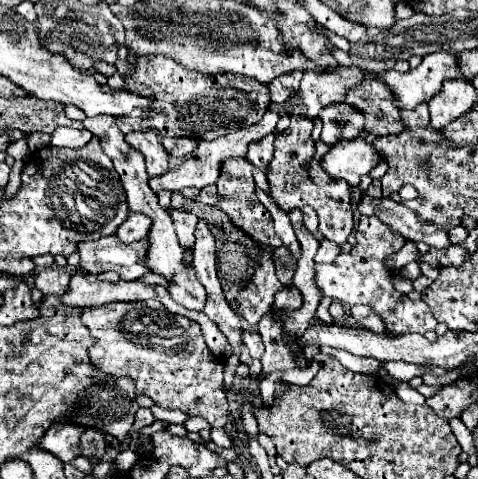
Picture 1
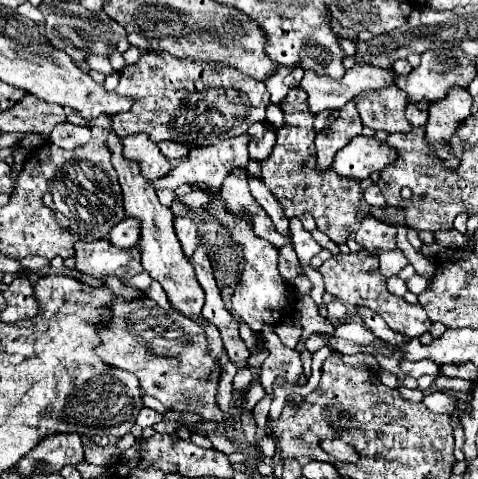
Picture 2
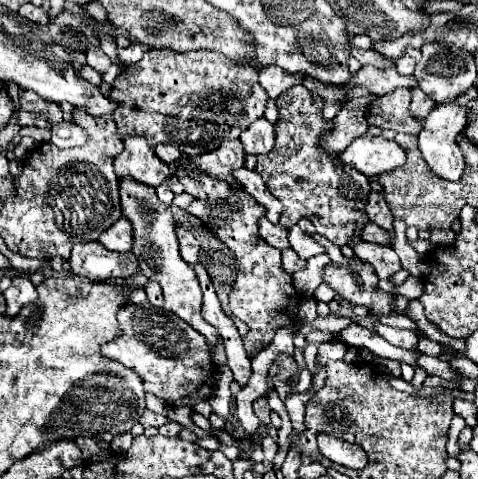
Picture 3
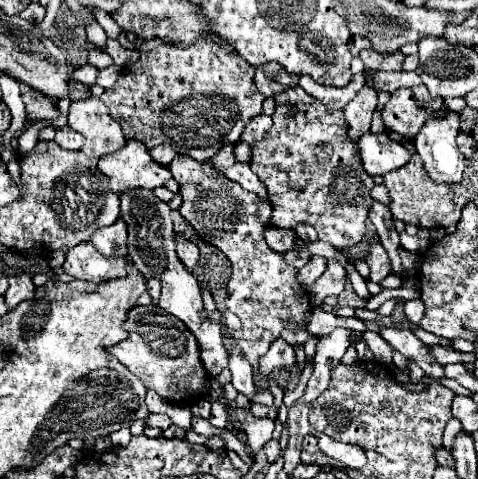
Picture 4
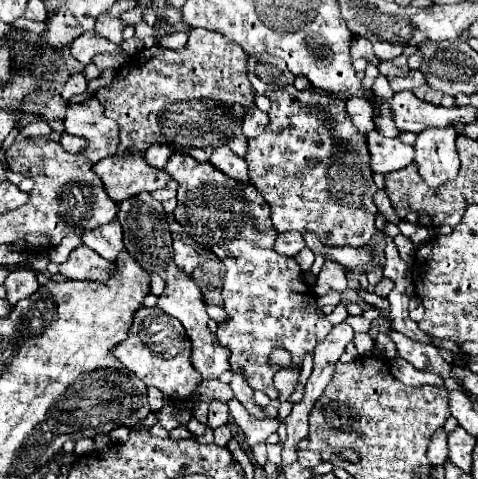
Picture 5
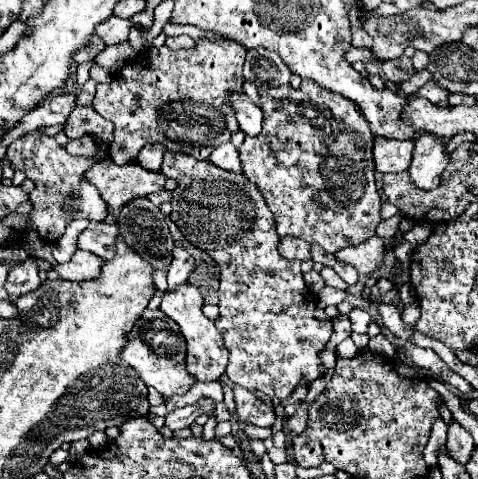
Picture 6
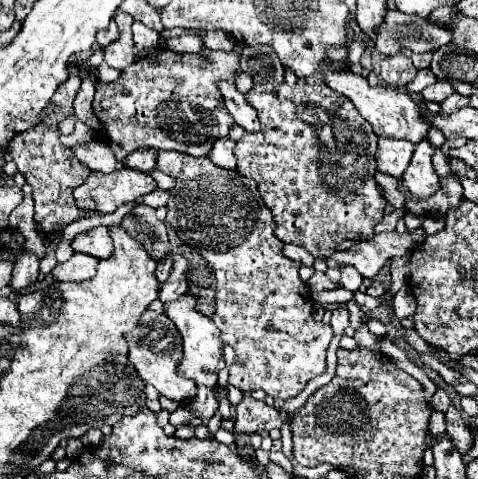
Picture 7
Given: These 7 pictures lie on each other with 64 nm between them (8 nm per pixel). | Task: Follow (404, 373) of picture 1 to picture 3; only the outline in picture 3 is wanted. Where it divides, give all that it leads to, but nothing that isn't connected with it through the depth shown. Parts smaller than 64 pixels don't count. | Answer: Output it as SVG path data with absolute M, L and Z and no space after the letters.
M420 356L418 358L418 366L428 374L428 376L440 376L444 380L460 380L462 376L458 372L454 372L444 360L440 358L432 358L432 356Z

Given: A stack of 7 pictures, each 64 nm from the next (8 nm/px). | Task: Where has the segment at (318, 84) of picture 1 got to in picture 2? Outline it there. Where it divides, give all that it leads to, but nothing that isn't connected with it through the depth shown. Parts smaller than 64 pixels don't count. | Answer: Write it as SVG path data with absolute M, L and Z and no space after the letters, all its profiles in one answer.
M354 66L346 70L342 78L318 76L312 70L306 70L302 78L302 88L308 94L310 112L318 114L332 108L342 108L350 98L362 90L378 90L392 84L392 70L380 70L374 66Z

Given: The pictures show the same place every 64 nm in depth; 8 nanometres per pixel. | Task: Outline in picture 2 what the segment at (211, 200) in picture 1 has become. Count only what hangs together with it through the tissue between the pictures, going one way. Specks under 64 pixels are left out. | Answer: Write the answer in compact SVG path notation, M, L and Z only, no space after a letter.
M193 190L190 193L178 196L180 201L190 208L198 208L206 205L211 200L211 196L208 192L202 190Z

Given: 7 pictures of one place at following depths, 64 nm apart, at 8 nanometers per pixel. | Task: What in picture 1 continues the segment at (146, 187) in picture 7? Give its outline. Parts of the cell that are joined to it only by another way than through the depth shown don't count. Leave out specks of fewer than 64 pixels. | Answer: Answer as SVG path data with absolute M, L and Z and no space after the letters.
M134 130L126 134L126 142L144 154L150 176L168 172L168 152L162 146L162 138L156 130Z

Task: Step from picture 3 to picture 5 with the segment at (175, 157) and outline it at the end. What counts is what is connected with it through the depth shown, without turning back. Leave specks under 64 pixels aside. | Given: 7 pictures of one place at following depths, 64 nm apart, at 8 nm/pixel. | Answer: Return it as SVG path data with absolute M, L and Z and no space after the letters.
M154 144L152 148L148 148L144 152L144 158L148 160L148 164L152 164L156 168L164 168L168 164L170 156L172 156L172 150L168 146L164 146L164 144Z

